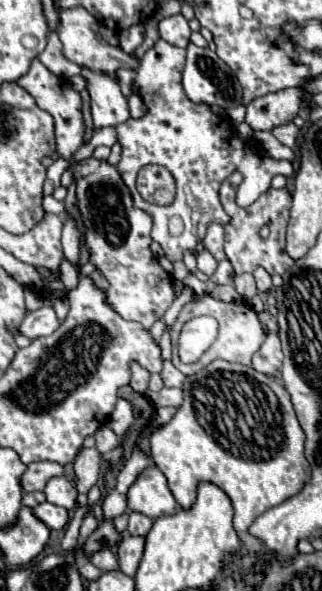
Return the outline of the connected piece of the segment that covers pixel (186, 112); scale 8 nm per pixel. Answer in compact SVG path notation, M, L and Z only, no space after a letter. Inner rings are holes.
M158 40L142 58L142 66L136 74L136 80L134 80L134 86L138 90L138 94L142 96L148 112L146 116L142 116L140 120L128 120L124 124L118 124L116 126L116 132L118 132L118 142L122 146L122 160L118 162L118 172L124 180L124 184L128 186L132 198L134 198L134 206L144 210L146 214L152 216L154 220L154 226L152 226L152 240L156 240L166 258L170 262L176 262L176 260L182 260L184 252L186 250L192 250L196 246L196 242L200 240L200 236L204 234L206 226L210 222L218 222L218 224L226 224L228 222L228 214L224 212L220 200L218 200L218 188L220 184L232 174L232 172L240 172L244 176L244 182L246 186L258 186L258 182L264 184L264 180L272 180L272 176L276 174L282 174L282 176L292 176L294 170L292 170L292 164L286 162L286 160L274 160L270 158L268 154L264 154L256 144L244 144L240 142L238 134L232 130L232 124L214 114L210 110L208 104L194 104L192 100L188 100L188 96L184 96L184 88L182 88L182 70L184 70L184 48L176 48L172 44L168 44L166 40ZM146 164L160 164L164 168L170 170L170 174L174 176L176 180L176 200L174 204L162 208L162 210L150 210L150 204L142 198L136 198L136 174L142 166ZM174 220L180 220L180 232L174 230Z

